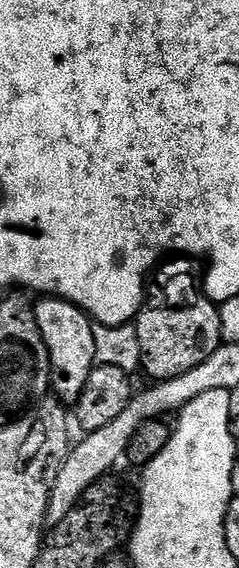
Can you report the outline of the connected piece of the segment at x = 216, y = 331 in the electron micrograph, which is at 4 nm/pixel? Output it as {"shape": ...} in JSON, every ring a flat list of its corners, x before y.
{"shape":[[210,302,188,313,144,313,144,317,136,317,134,324,140,348,140,369,156,383,186,375,186,371,210,359,222,344,220,311]]}

